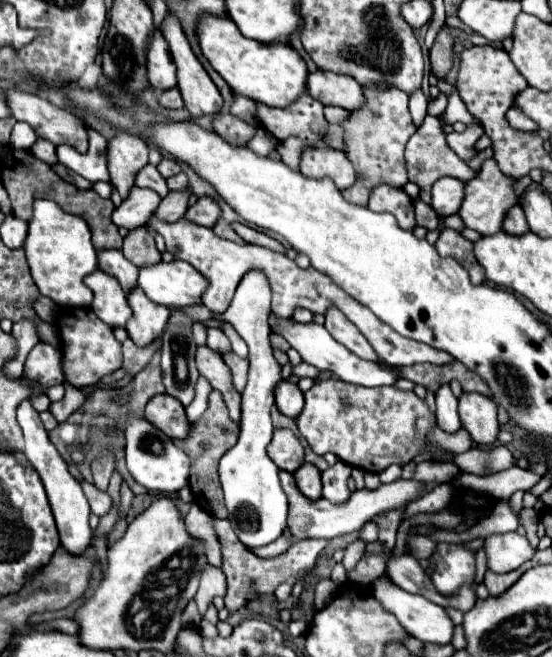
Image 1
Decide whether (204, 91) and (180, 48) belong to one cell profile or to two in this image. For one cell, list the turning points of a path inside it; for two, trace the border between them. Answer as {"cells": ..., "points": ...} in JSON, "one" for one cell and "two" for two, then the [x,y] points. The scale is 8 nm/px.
{"cells":"one","points":[[204,85]]}

